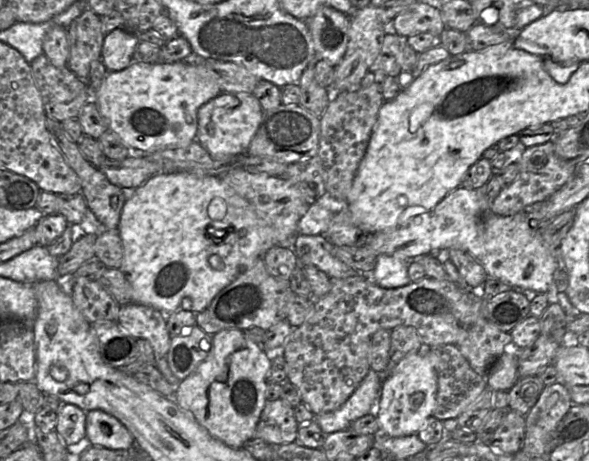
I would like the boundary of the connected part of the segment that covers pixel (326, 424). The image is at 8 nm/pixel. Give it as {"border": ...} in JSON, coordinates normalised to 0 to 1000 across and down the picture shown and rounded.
{"border":[[[628,800],[604,846],[574,887],[535,900],[533,909],[550,944],[589,933],[603,911],[623,898],[640,905],[647,831],[640,807]]]}

